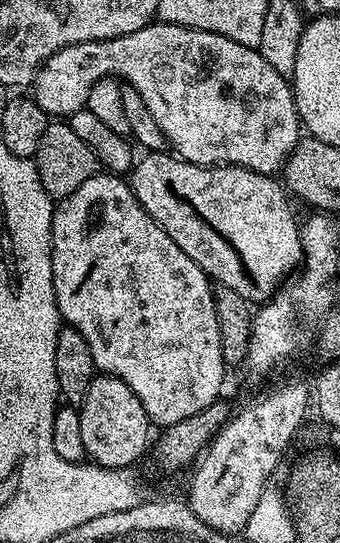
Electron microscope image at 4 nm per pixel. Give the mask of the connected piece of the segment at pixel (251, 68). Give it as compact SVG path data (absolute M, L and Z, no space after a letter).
M153 22L142 26L142 30L134 30L134 34L113 40L91 40L66 46L54 53L51 68L50 112L53 117L67 118L85 107L94 82L119 78L142 94L146 110L154 114L154 122L158 122L171 151L192 164L236 164L240 168L272 176L283 169L289 154L302 138L302 125L296 112L296 97L292 94L291 83L278 74L257 49L222 38L222 34L214 34L210 30Z

